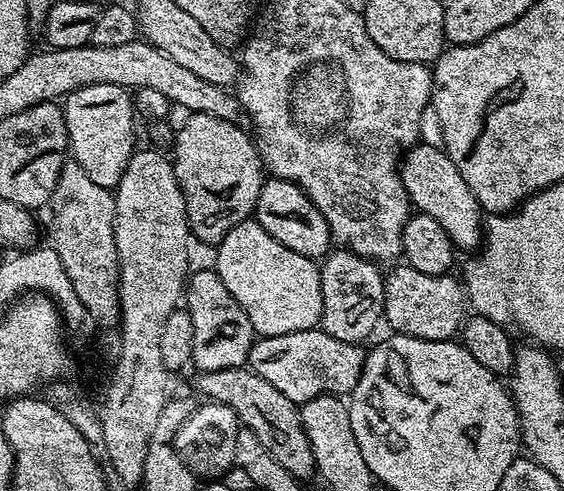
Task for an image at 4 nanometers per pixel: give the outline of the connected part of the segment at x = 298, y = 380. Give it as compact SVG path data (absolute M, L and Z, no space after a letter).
M322 327L293 331L289 335L259 337L252 343L247 356L247 365L261 379L266 379L272 387L277 387L285 399L303 406L309 399L321 395L347 395L357 387L363 374L363 364L367 353L362 344L354 341L333 339Z

